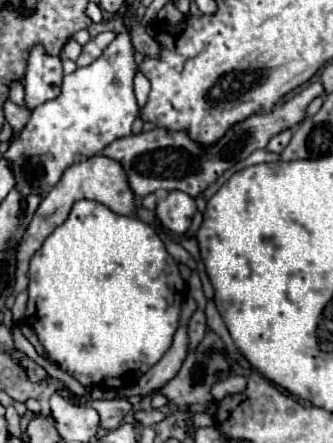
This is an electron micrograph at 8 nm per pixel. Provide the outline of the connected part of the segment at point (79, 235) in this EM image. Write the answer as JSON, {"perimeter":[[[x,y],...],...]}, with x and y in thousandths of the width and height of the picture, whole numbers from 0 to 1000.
{"perimeter":[[[234,451],[216,465],[198,501],[174,510],[96,578],[84,632],[72,722],[114,754],[114,772],[132,781],[144,813],[222,849],[252,876],[288,867],[366,876],[390,840],[396,862],[438,844],[511,786],[559,655],[529,587],[444,506],[396,488],[342,483],[282,451]]]}

